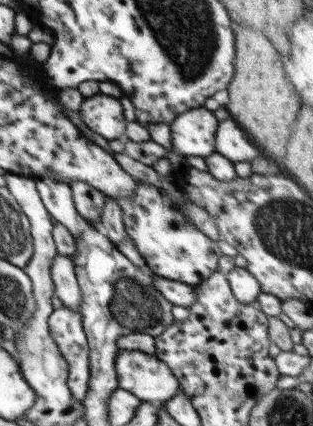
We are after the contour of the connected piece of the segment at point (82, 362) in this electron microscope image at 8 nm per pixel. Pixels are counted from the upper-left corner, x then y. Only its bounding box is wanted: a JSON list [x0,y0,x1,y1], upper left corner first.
[48,306,89,409]

